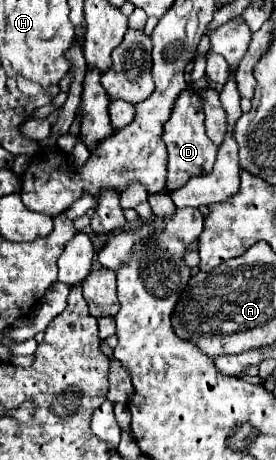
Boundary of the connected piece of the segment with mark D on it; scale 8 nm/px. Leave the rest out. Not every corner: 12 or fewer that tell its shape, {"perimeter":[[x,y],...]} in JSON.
{"perimeter":[[198,93],[176,99],[164,125],[170,191],[212,171]]}

